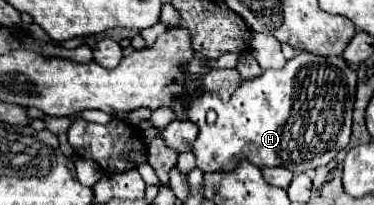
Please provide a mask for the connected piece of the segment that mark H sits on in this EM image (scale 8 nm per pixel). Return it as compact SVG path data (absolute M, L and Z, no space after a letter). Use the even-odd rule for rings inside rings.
M300 50L292 60L286 62L284 68L264 70L260 76L244 80L228 102L220 102L218 96L210 94L194 100L194 108L190 108L190 120L200 128L192 148L196 156L196 166L202 172L230 172L242 160L248 160L258 168L282 166L296 174L314 170L318 166L326 166L350 142L354 96L356 96L356 72L348 66L346 60L342 60L342 56L324 58ZM208 110L214 110L218 114L218 120L214 124L206 124Z

